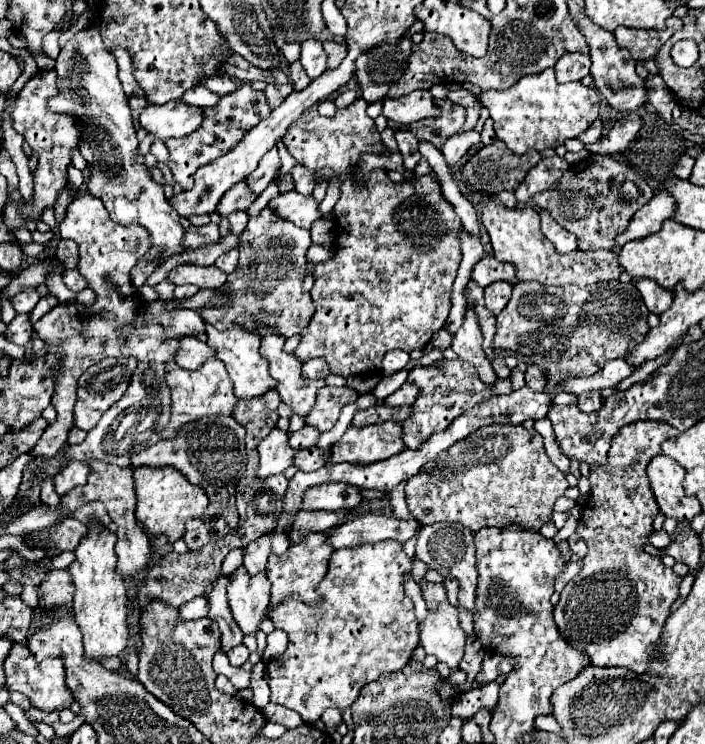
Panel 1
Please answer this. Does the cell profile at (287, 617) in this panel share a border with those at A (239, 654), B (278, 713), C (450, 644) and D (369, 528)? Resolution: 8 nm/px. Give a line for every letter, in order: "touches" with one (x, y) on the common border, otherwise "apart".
A: apart
B: touches (289, 709)
C: touches (418, 633)
D: touches (371, 542)

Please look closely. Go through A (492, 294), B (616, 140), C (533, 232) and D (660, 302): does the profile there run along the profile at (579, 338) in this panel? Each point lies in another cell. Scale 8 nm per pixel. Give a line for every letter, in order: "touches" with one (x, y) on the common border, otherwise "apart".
A: touches (507, 302)
B: apart
C: touches (568, 284)
D: touches (641, 297)

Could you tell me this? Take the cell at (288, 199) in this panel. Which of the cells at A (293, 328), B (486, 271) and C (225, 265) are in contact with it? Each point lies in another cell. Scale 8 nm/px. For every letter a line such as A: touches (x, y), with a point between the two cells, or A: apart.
A: touches (286, 219)
B: apart
C: apart

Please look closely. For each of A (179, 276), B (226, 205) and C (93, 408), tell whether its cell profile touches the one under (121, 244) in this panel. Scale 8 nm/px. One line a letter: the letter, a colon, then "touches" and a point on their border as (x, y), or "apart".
A: apart
B: apart
C: touches (87, 369)

